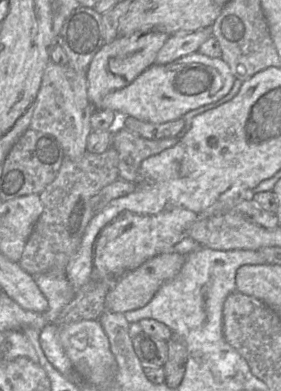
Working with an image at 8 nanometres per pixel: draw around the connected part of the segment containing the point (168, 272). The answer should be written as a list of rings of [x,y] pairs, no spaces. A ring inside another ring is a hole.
[[[168,252],[155,256],[115,281],[105,296],[105,309],[125,313],[147,305],[160,286],[174,278],[185,255]]]

